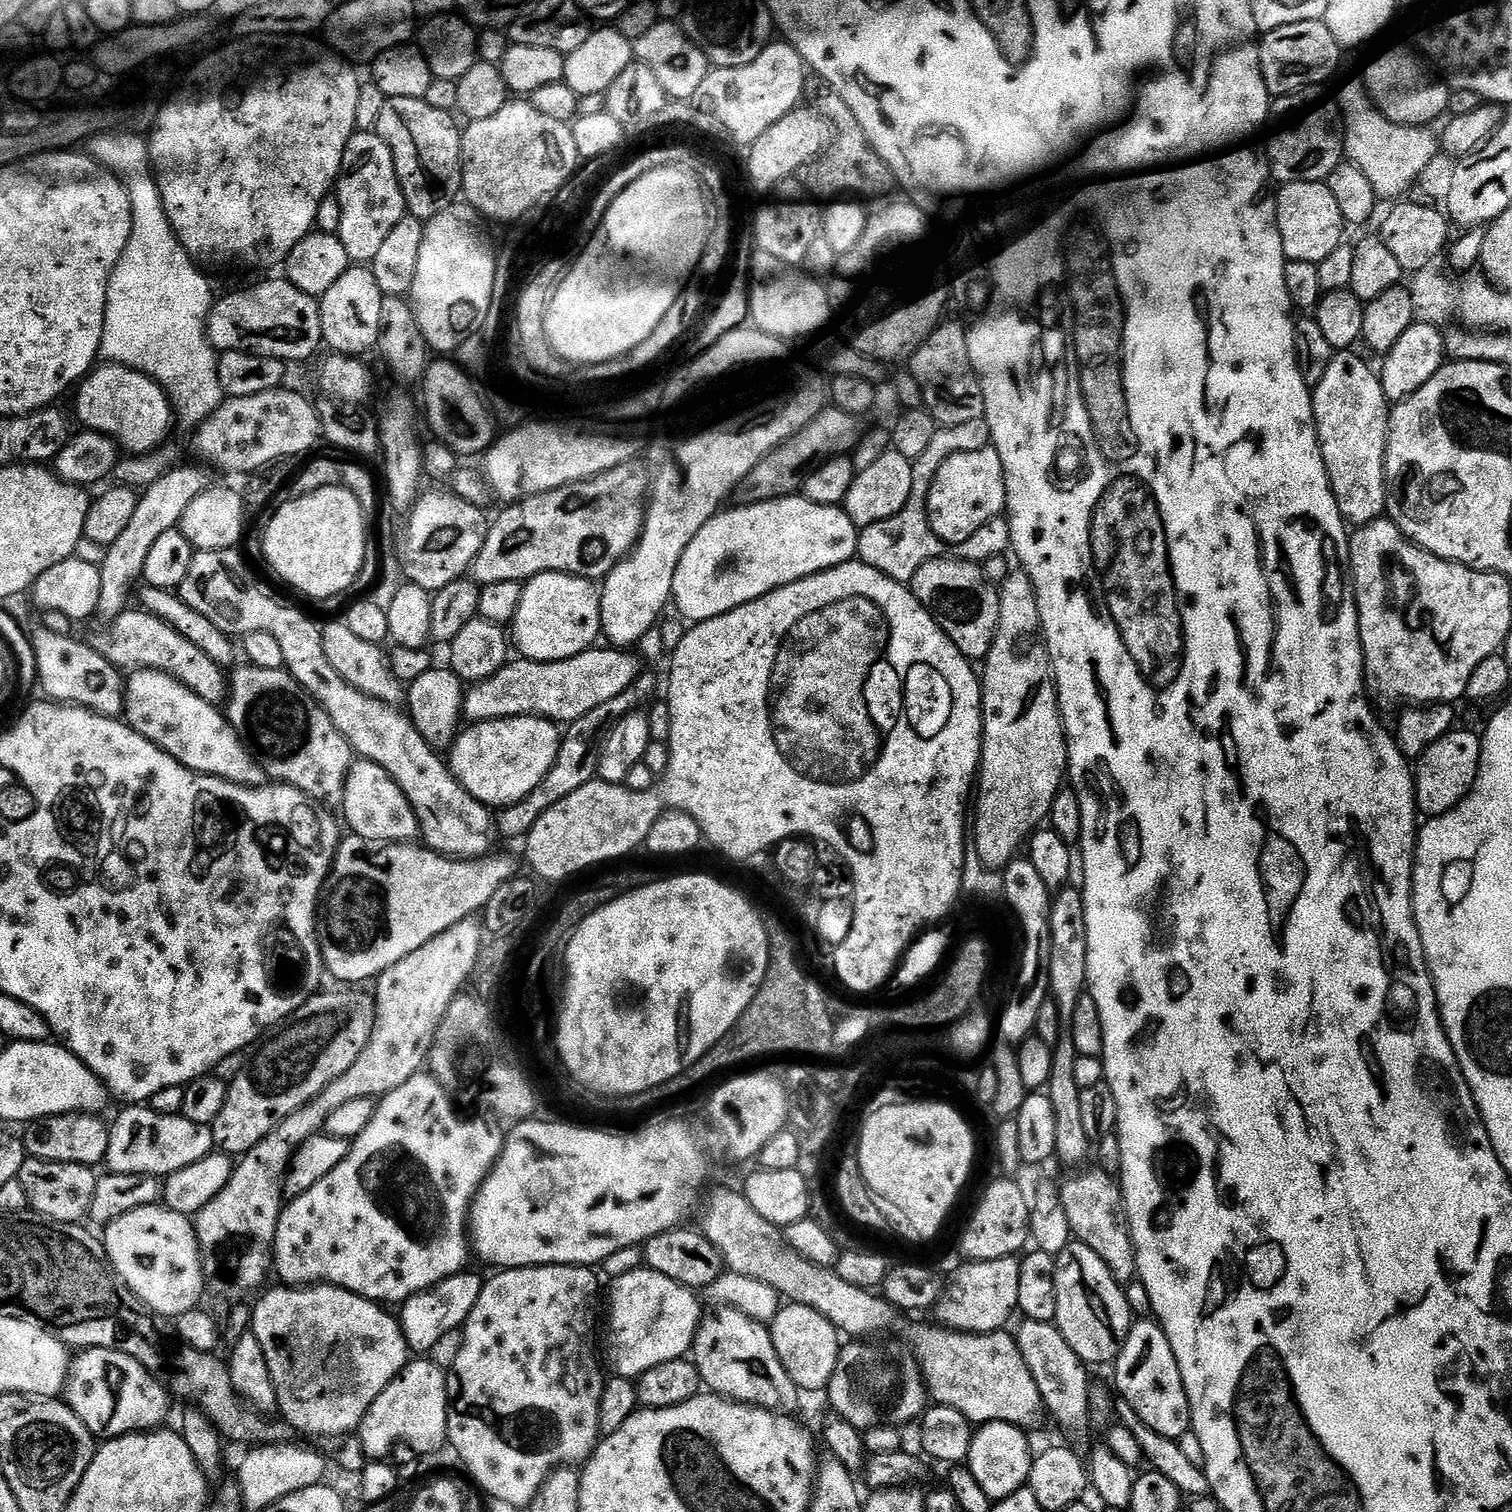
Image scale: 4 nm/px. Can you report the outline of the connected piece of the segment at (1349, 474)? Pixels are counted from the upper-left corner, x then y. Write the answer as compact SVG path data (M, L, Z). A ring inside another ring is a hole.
M1340 350L1333 355L1330 370L1314 386L1312 413L1316 419L1316 433L1320 439L1322 458L1328 475L1328 485L1336 499L1340 515L1352 526L1368 524L1385 515L1388 491L1384 488L1384 455L1388 445L1388 418L1390 401L1382 390L1379 375L1352 350Z

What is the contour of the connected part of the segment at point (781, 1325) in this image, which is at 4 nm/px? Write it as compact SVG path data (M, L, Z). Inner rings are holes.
M788 1302L770 1321L770 1331L774 1342L774 1350L778 1350L778 1358L784 1369L790 1374L790 1378L796 1383L796 1387L805 1393L816 1392L819 1388L820 1391L827 1389L830 1378L838 1366L838 1358L842 1347L842 1336L838 1329L822 1314L818 1314L818 1310L814 1310L810 1306Z

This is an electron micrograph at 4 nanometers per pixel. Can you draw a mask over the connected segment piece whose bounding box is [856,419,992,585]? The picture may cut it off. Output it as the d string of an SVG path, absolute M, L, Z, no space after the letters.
M985 419L962 422L962 426L937 427L934 438L923 452L922 458L912 461L914 483L910 486L910 498L906 498L906 506L902 506L902 510L894 514L894 518L886 518L863 529L862 542L856 548L856 556L860 563L874 566L874 570L886 574L886 578L894 578L894 582L911 585L914 574L918 574L923 564L941 559L945 555L946 545L934 535L932 527L928 524L930 486L946 458L954 454L982 450L991 443L990 426Z

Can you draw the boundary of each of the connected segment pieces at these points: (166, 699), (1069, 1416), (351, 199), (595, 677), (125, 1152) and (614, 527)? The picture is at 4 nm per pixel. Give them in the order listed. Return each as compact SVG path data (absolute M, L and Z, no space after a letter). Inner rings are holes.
M142 668L127 677L123 715L135 732L154 742L191 772L221 776L244 788L259 788L265 783L266 777L256 757L246 747L239 731L228 723L227 715L165 672Z
M1024 1320L1019 1330L1016 1330L1017 1344L1026 1361L1027 1369L1034 1376L1040 1397L1043 1398L1047 1413L1070 1434L1074 1451L1081 1458L1087 1457L1090 1452L1090 1414L1092 1415L1089 1369L1084 1361L1080 1360L1069 1343L1062 1338L1061 1332L1051 1323Z
M357 130L346 142L334 195L342 206L342 226L338 235L342 246L346 246L349 261L371 262L382 247L382 242L386 242L390 230L394 230L394 226L398 226L406 215L402 186L394 170L390 146L382 142L376 131Z
M593 646L569 660L551 660L545 664L527 658L513 659L489 680L467 689L463 719L468 722L483 722L505 720L507 716L541 716L543 720L568 726L595 707L617 698L628 689L629 681L633 682L640 677L642 667L632 654L631 651L617 650L611 646L604 646L604 649ZM616 672L628 672L629 681L612 680Z
M128 1106L125 1109L110 1124L108 1149L104 1155L109 1173L167 1178L173 1172L194 1166L194 1162L213 1155L216 1143L209 1125L190 1122L179 1114L158 1114L151 1106Z
M629 462L589 480L567 484L537 496L526 496L504 506L496 520L494 516L488 525L486 542L470 569L471 579L483 586L507 580L527 582L543 572L566 572L570 576L583 576L593 582L607 576L616 563L631 552L644 528L650 481L634 465Z

